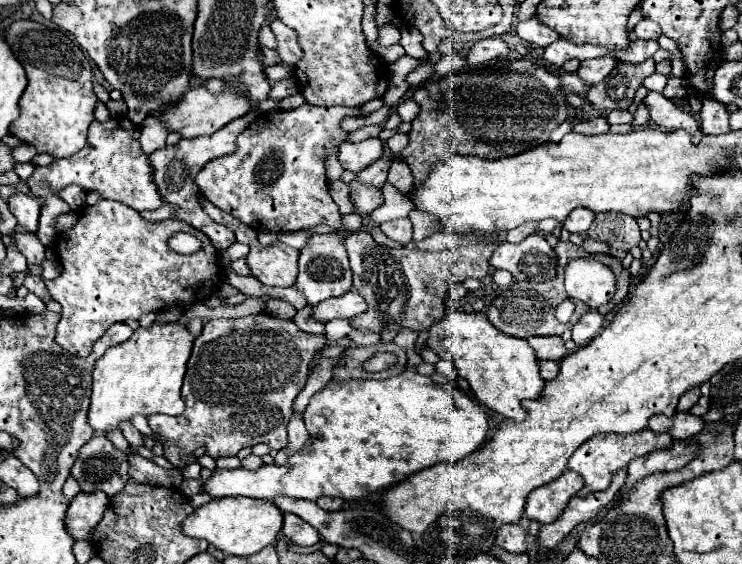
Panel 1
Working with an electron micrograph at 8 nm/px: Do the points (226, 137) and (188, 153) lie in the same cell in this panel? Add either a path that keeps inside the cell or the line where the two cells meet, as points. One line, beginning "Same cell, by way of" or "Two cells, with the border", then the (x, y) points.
Same cell, by way of (207, 144)

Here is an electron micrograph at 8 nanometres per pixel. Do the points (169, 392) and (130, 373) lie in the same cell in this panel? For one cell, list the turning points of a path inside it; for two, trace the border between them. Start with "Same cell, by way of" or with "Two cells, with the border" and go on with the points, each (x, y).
Same cell, by way of (153, 395)

